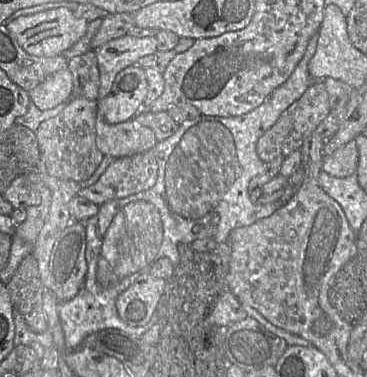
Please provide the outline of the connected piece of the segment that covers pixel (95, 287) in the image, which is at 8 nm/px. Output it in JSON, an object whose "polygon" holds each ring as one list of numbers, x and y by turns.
{"polygon":[[317,32,309,40,303,57,288,79,256,108,233,117,201,114,179,124,174,134,157,142,149,150,153,152,158,163,155,185,146,191,102,204,98,213,85,222,87,274,78,294,70,301,59,303,59,318,68,348,81,347,89,334,104,329,118,329,132,336,142,336,151,326,160,323,156,313,146,326,133,327,120,318,116,308,118,296,139,276,149,273,153,264,162,257,168,257,175,267,180,260,178,246,181,243,192,243,202,238,212,238,217,243,229,242,229,235,234,228,252,225,282,207,281,201,261,204,253,202,250,197,250,181,264,170,264,162,257,155,256,145,282,112,301,97,311,84,308,63,316,51,318,38]]}

